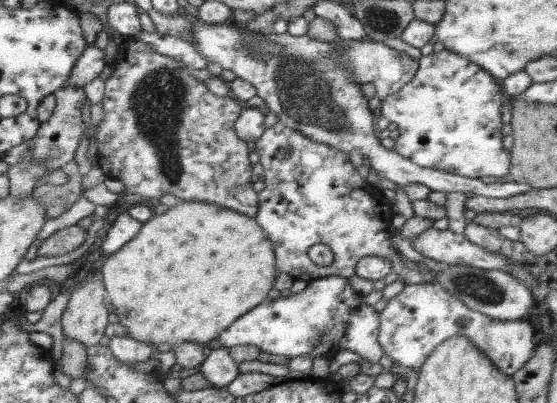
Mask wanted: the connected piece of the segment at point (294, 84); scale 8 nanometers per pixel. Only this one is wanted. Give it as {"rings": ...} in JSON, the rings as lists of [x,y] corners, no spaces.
{"rings":[[[191,18],[191,33],[195,38],[198,52],[210,62],[220,64],[222,68],[232,71],[238,78],[250,82],[256,94],[265,102],[264,111],[273,112],[278,120],[301,132],[308,139],[332,146],[332,148],[351,153],[359,150],[363,157],[370,161],[370,168],[381,179],[392,181],[398,187],[408,184],[422,184],[430,191],[472,193],[488,198],[508,198],[516,194],[524,194],[532,189],[528,184],[520,184],[509,180],[505,184],[498,182],[487,184],[479,179],[446,173],[434,168],[421,168],[409,159],[387,150],[374,135],[375,118],[368,107],[368,99],[348,71],[333,64],[333,50],[336,41],[321,41],[292,34],[268,33],[267,42],[281,44],[281,53],[269,59],[262,60],[253,57],[253,45],[257,40],[250,35],[243,35],[238,29],[227,24],[208,24],[203,20]]]}

